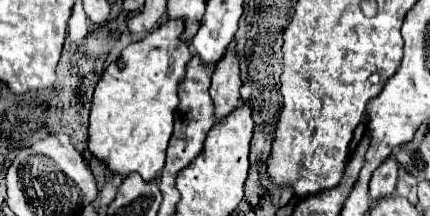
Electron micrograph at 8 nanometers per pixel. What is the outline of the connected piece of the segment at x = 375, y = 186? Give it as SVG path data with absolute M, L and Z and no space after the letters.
M390 156L378 166L378 170L370 180L370 198L378 200L382 196L394 194L396 182L398 182L398 162Z

